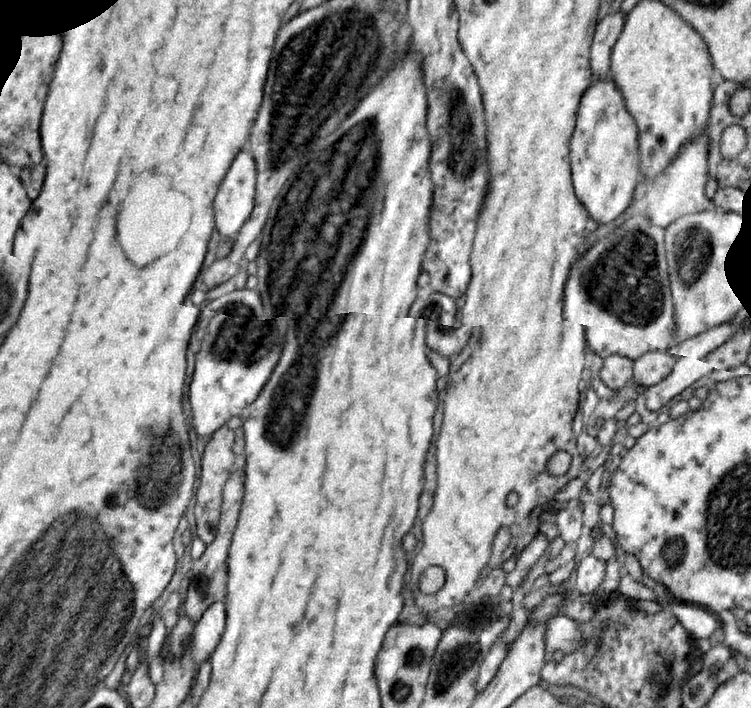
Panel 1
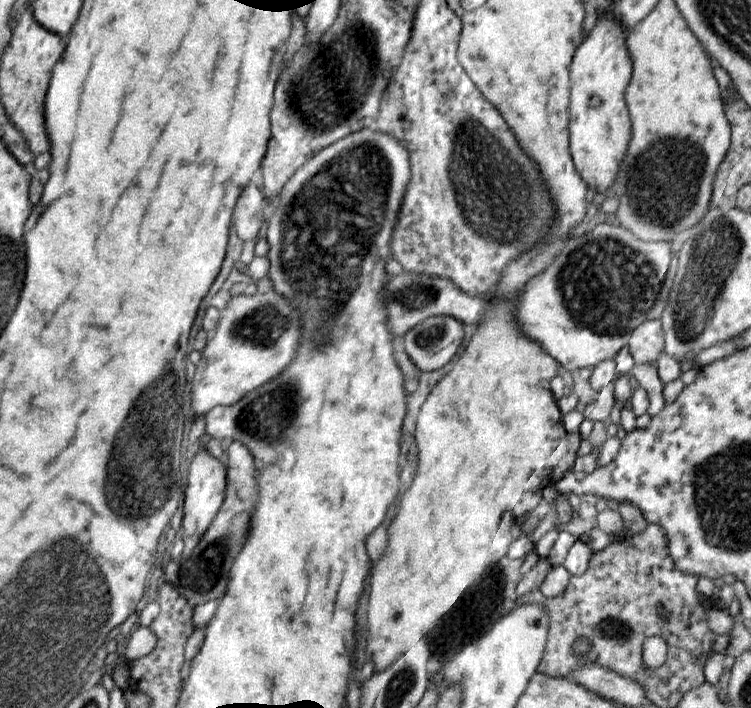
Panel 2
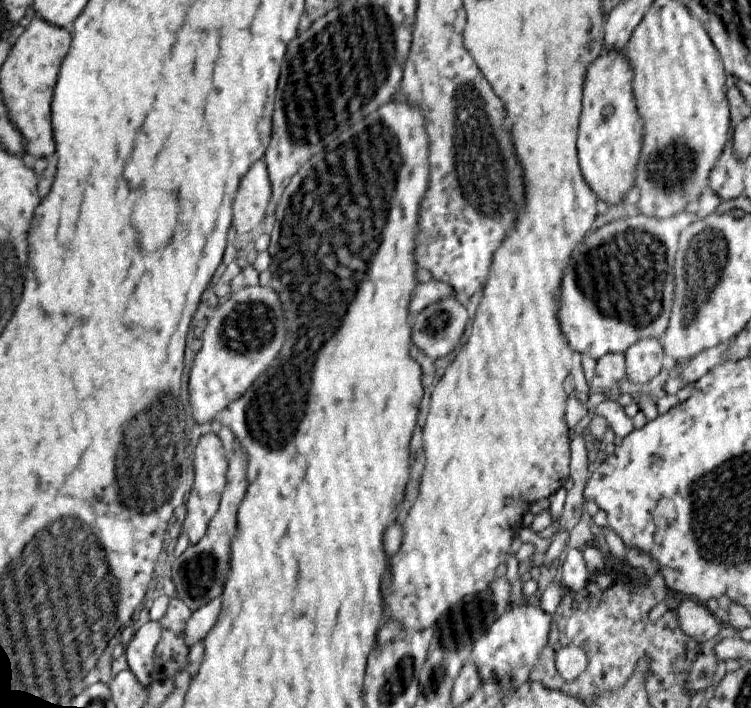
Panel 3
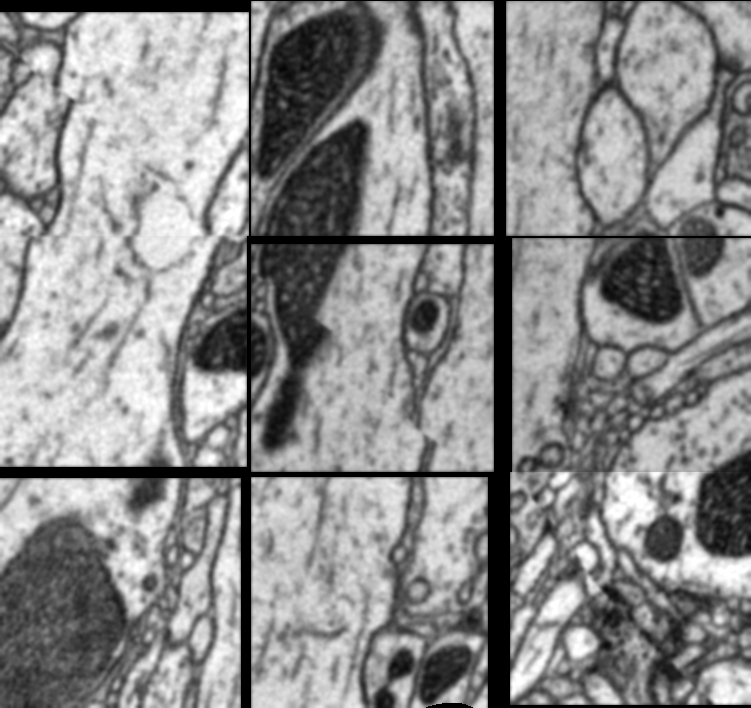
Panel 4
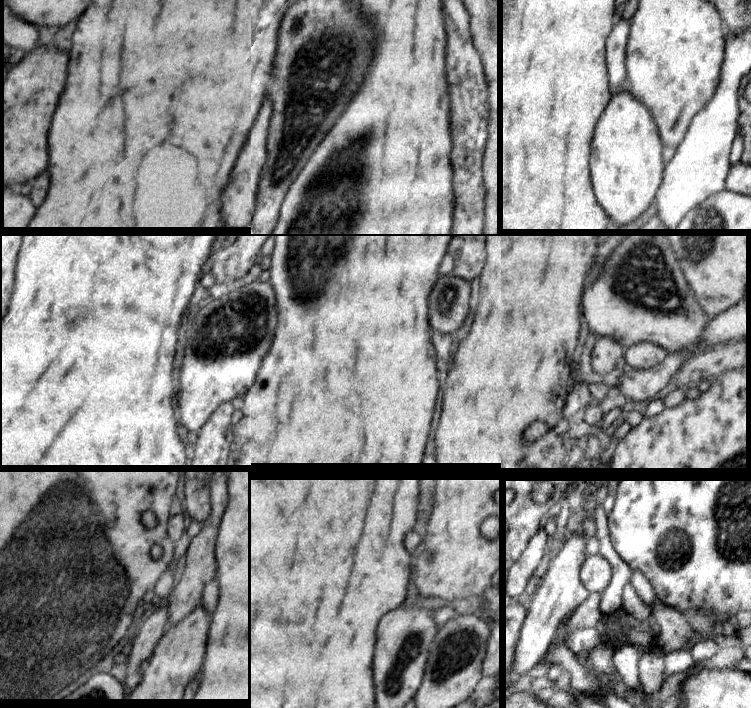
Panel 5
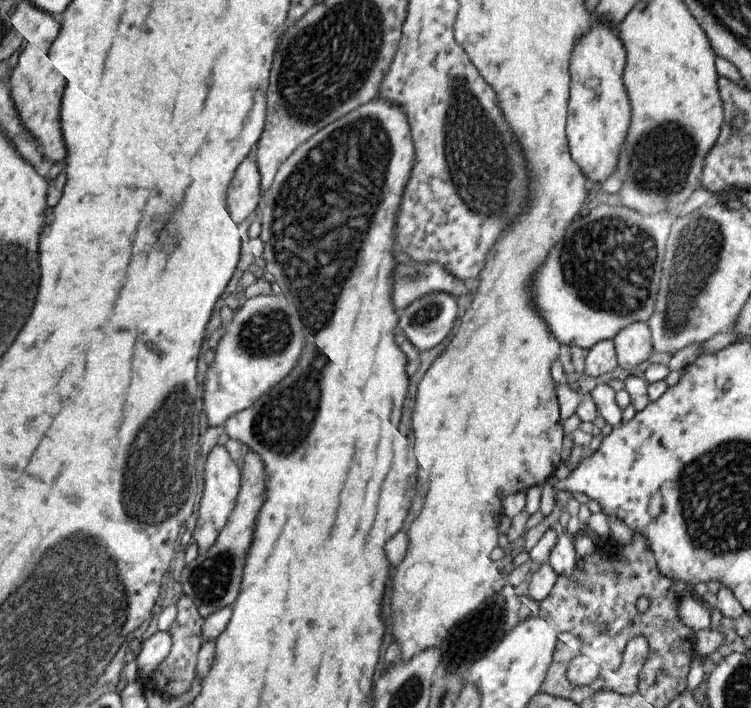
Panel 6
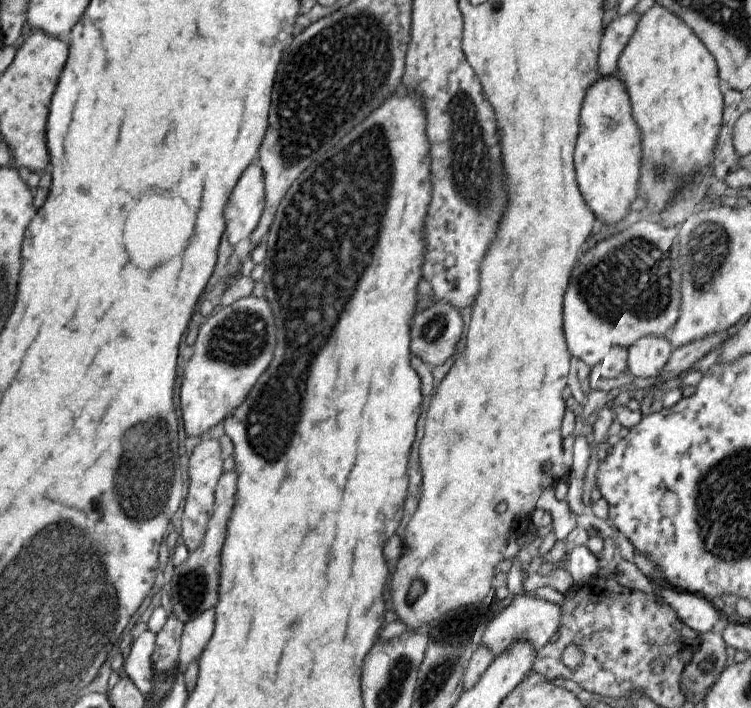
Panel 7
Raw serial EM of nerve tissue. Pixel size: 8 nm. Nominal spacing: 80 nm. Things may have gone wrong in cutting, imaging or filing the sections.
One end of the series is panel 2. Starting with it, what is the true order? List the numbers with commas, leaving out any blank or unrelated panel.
2, 6, 3, 7, 1, 4, 5

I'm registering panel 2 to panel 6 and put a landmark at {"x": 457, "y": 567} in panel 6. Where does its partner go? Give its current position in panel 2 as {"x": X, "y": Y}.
{"x": 441, "y": 565}

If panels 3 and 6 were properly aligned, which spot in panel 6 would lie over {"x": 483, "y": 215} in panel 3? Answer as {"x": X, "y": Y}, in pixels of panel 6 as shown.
{"x": 473, "y": 204}

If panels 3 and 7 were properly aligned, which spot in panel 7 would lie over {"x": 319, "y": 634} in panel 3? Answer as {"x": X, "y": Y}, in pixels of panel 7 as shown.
{"x": 315, "y": 642}

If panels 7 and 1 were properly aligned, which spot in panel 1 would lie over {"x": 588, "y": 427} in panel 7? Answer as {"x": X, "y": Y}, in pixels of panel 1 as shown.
{"x": 594, "y": 437}

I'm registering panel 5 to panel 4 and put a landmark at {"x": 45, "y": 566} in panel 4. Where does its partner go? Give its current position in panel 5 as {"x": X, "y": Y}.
{"x": 51, "y": 534}

